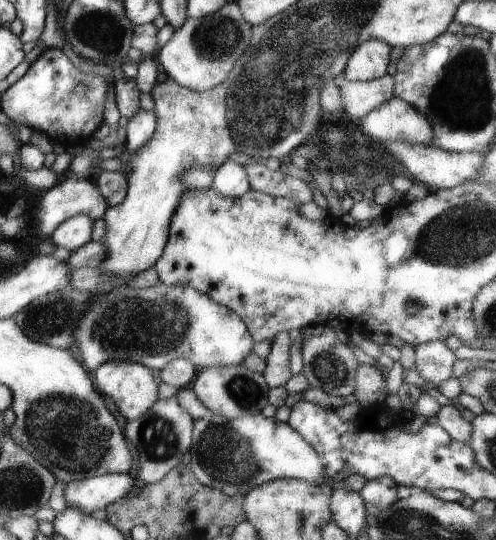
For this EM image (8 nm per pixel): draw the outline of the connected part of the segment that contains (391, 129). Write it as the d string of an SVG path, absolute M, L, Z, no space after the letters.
M394 97L360 121L360 127L373 140L435 146L433 123L405 100Z

